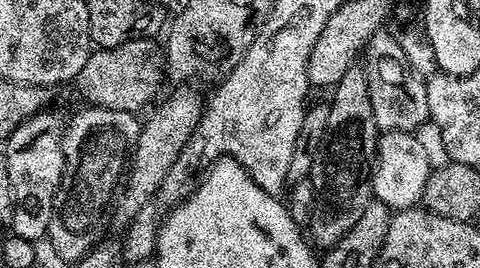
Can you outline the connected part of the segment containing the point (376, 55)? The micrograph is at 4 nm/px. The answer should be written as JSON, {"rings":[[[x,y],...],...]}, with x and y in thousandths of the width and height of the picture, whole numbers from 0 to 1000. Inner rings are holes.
{"rings":[[[800,104],[783,116],[754,183],[754,257],[771,328],[771,403],[779,403],[785,489],[863,493],[881,455],[894,451],[888,317],[858,257],[854,224],[846,224],[831,138],[804,116]]]}

